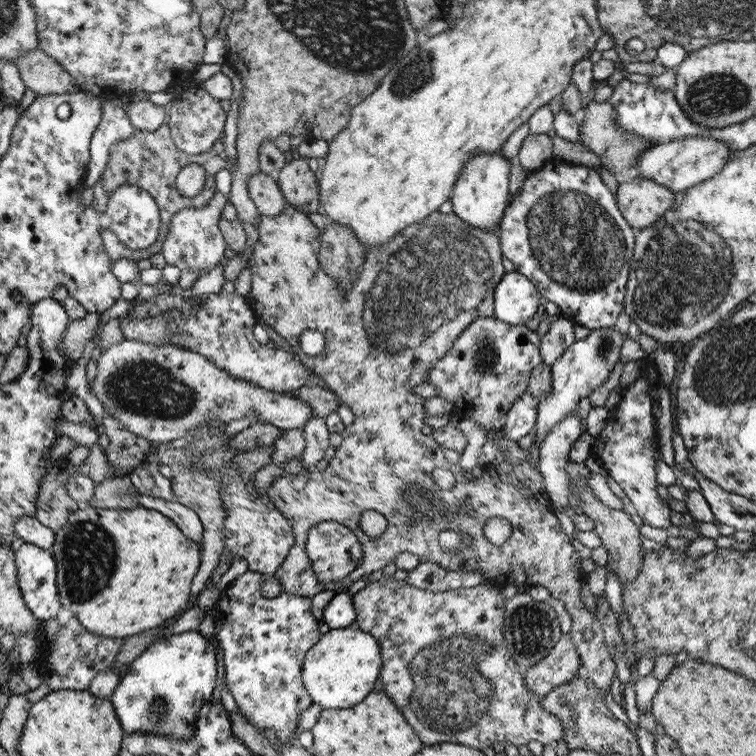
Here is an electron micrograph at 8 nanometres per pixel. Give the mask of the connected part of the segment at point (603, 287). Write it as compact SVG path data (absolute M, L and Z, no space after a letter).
M551 159L540 169L530 172L521 189L512 195L512 199L509 200L500 222L500 234L498 234L498 238L503 256L512 262L519 274L526 276L536 286L543 301L554 302L558 306L563 319L572 322L575 326L586 327L592 331L615 327L620 314L622 314L623 303L625 302L625 289L627 280L629 279L629 265L635 252L635 232L636 230L621 215L615 195L604 184L597 168L576 165L575 163L568 163L560 159Z

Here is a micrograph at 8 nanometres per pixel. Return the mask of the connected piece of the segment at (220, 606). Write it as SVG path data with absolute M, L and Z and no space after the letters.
M246 571L232 585L223 590L213 610L216 623L216 637L224 651L225 683L232 694L240 714L263 733L265 728L274 728L278 743L294 746L292 732L300 731L299 714L313 704L302 682L302 663L306 653L320 640L321 622L314 618L312 597L296 596L286 590L280 590L278 596L262 596L264 577L258 572Z

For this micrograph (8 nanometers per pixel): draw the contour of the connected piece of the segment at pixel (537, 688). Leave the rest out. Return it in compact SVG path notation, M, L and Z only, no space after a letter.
M569 633L561 635L554 648L532 668L523 671L526 687L541 701L560 684L582 675L582 660Z

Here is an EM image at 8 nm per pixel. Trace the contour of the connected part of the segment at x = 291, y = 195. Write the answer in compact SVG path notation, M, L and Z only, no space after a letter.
M306 158L293 159L290 163L286 163L280 169L277 178L287 202L305 215L321 211L318 182L318 178L308 167Z

